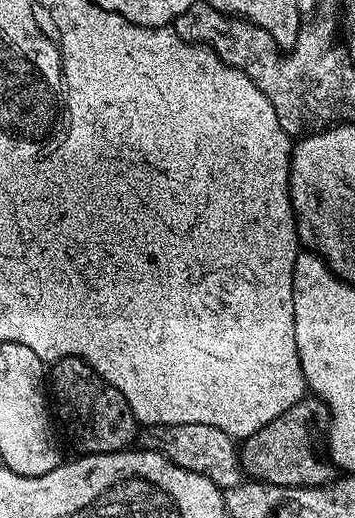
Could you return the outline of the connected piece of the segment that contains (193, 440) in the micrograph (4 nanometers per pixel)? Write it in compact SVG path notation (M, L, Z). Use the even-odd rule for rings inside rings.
M207 423L154 425L140 434L139 441L144 448L162 453L171 463L187 471L195 471L199 475L210 477L222 491L242 484L243 470L239 445L235 438L227 435L227 431L217 427L207 427Z

